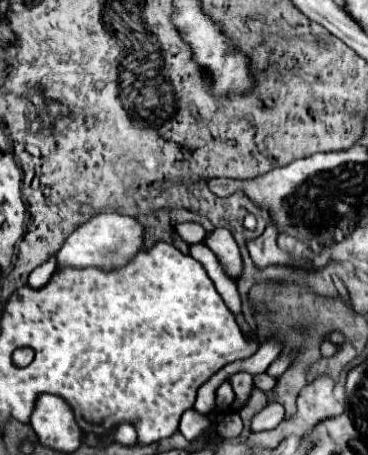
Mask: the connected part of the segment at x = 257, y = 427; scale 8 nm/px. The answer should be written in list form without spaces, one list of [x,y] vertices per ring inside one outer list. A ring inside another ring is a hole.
[[[277,402],[269,403],[252,418],[251,430],[253,432],[271,430],[279,425],[284,419],[284,415],[282,405]]]

